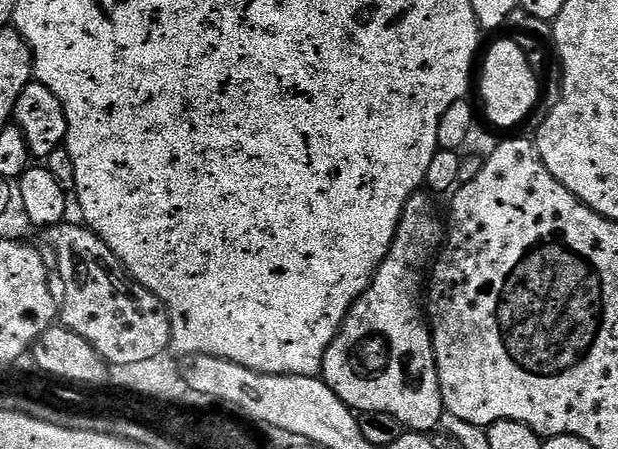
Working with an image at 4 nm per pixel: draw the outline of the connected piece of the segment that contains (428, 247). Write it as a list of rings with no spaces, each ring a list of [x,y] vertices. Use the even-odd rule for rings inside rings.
[[[426,192],[414,194],[408,200],[386,259],[378,265],[378,271],[374,273],[369,288],[354,301],[354,305],[346,313],[338,335],[332,340],[324,356],[321,372],[321,377],[345,406],[355,412],[388,412],[388,416],[396,416],[402,427],[410,432],[437,431],[444,413],[434,341],[430,339],[428,318],[420,301],[424,294],[424,271],[435,261],[444,245],[444,222],[443,219],[442,222],[438,219],[430,200],[431,195]]]

